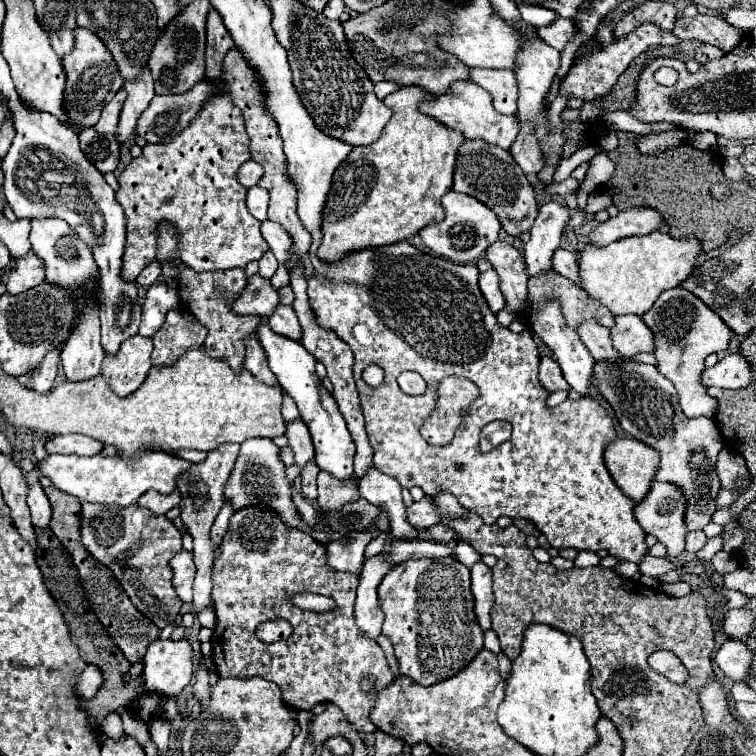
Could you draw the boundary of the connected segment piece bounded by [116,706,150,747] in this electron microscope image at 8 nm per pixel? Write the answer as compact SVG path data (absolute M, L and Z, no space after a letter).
M120 706L116 712L123 720L123 728L125 733L134 737L137 742L144 747L146 741L150 738L148 726L135 718L135 715L129 712L129 706Z

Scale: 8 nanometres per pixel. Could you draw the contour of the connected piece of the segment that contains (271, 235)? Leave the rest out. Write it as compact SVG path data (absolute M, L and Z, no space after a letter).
M265 220L261 224L261 234L267 240L269 248L273 250L275 258L279 260L279 264L289 266L289 260L291 260L291 256L289 256L291 238L289 238L289 234L277 222L271 222L271 220Z

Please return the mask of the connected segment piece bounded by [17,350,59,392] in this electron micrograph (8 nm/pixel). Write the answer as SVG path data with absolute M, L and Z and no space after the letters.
M49 350L43 358L43 362L35 368L35 370L29 370L27 374L19 376L17 380L31 388L31 390L37 390L37 392L47 392L53 388L53 380L55 380L55 374L57 374L57 366L59 366L59 350Z

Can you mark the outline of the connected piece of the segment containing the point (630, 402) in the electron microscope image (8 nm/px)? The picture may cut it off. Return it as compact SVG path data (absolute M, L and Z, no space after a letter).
M631 358L621 366L599 362L593 368L593 378L597 380L603 398L613 406L621 428L661 454L655 478L681 490L685 498L687 530L703 530L711 522L721 490L715 460L723 448L723 440L715 422L709 418L687 418L681 412L675 386L661 376L655 366L635 364Z

